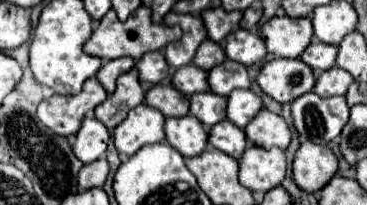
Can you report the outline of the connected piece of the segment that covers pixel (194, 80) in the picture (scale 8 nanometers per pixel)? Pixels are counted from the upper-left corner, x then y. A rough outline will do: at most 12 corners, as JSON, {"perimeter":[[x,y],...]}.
{"perimeter":[[187,64],[173,86],[187,96],[209,90],[207,72]]}

